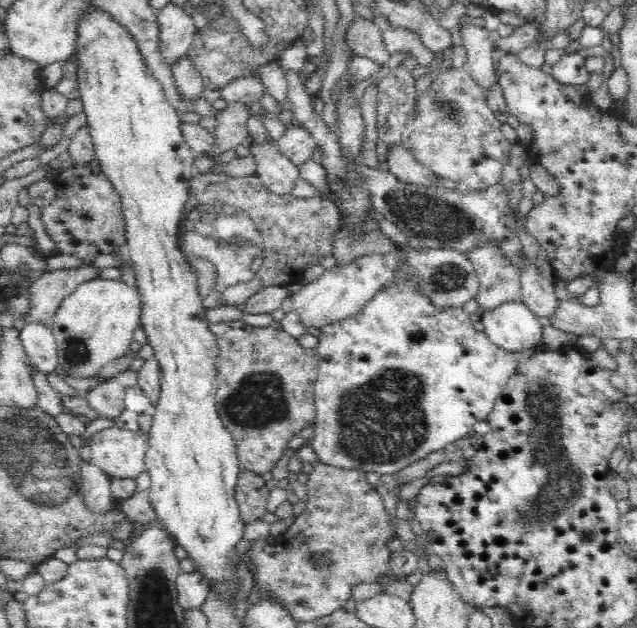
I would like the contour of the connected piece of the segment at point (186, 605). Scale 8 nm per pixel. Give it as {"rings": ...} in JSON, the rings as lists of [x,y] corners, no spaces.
{"rings":[[[197,572],[181,573],[176,579],[178,604],[185,611],[203,607],[210,595],[210,583]]]}

